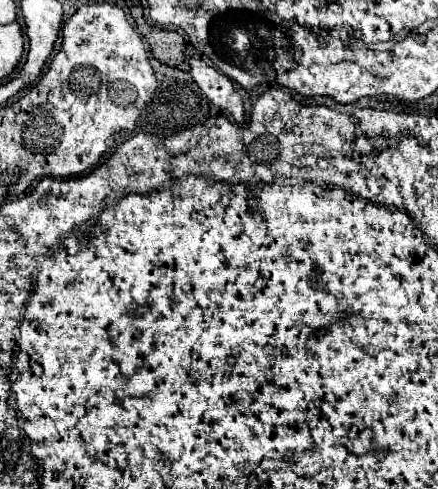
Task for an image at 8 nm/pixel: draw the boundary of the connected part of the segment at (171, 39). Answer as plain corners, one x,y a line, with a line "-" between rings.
145,25
143,35
151,47
153,57
169,67
187,71
187,63
185,63
185,41
177,31
167,31
167,29
157,29
151,25

